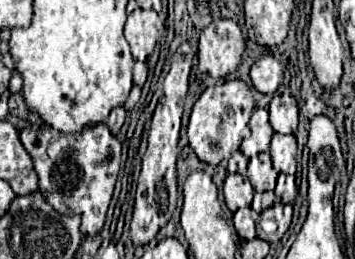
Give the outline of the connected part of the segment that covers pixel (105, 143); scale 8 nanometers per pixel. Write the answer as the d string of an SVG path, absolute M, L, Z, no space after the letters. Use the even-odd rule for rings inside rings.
M97 124L95 128L79 134L55 132L49 126L43 126L39 132L25 128L19 136L33 160L33 168L39 176L39 192L43 194L45 202L49 202L59 214L77 214L81 218L81 232L85 236L95 236L101 232L121 168L121 142L105 124ZM69 146L75 148L73 156L67 156L65 152Z

